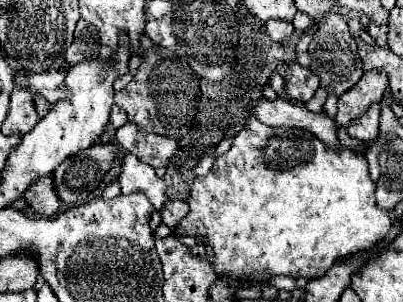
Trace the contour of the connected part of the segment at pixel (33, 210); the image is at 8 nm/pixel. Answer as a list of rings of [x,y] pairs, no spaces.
[[[43,177],[37,179],[27,191],[25,191],[25,201],[29,203],[29,207],[25,209],[29,215],[55,215],[61,207],[61,201],[53,189],[53,179]]]

